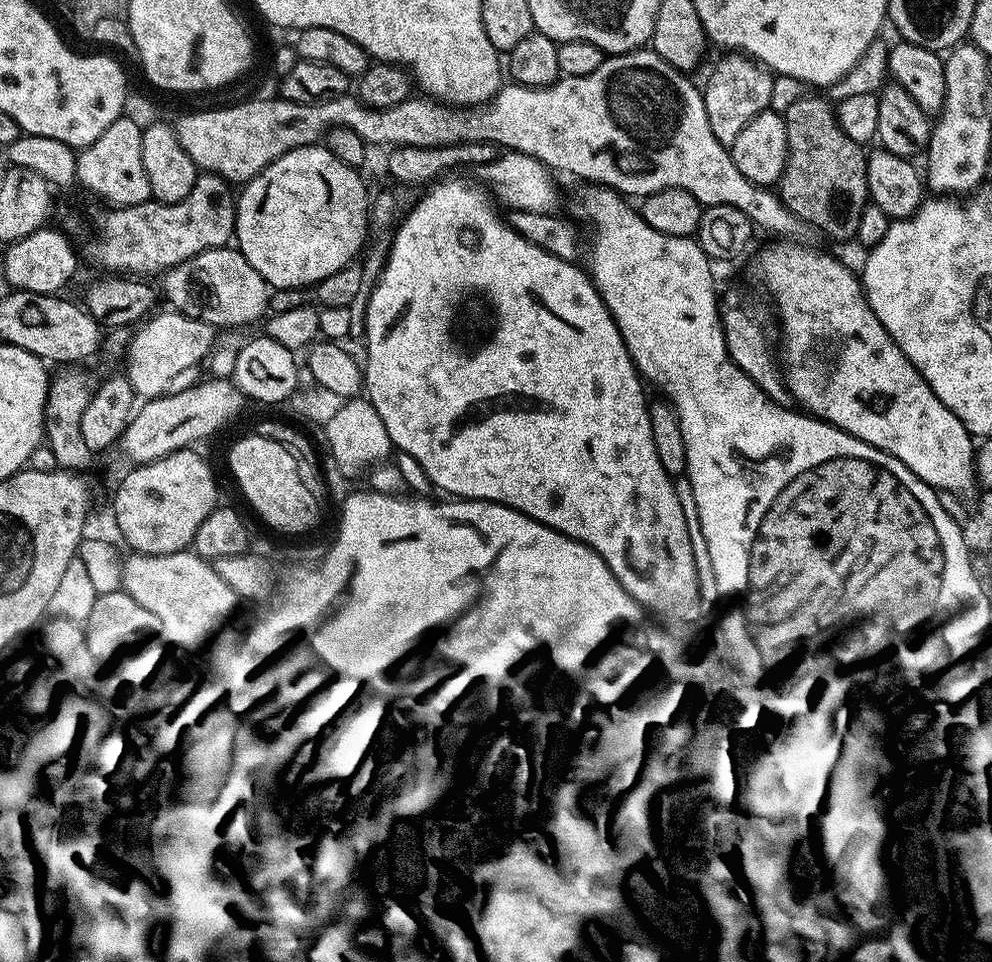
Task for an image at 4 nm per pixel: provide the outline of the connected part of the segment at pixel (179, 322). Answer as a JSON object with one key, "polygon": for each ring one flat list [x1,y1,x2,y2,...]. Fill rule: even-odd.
{"polygon":[[175,310,167,311,155,313,135,329,124,356,128,381,143,399,167,395,172,388,170,382,199,363,201,365,215,344,216,330,211,324]]}

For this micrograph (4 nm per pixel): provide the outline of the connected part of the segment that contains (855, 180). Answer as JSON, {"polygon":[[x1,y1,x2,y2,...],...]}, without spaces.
{"polygon":[[805,94,800,100,794,102,789,109,785,110,782,115,786,122,786,130,788,131,788,162,784,167,784,176,780,179,778,185,780,201,782,201,800,221,807,225,807,227,809,224,810,227,817,228,820,232,825,232,830,239,848,240,851,236,853,239,860,231,860,219,862,218,865,208,867,208,870,203,868,194,868,156,866,155,865,149,858,142,854,142,854,138,850,138,850,134,846,134,846,130,842,130,840,117,834,104,831,104,828,100,823,100,820,96]]}

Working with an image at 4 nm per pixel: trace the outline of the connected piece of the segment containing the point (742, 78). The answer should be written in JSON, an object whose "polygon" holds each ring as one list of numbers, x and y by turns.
{"polygon":[[727,53,711,72,704,85,704,105,714,136,730,148,738,140,738,134,758,113,770,108,775,77,759,61,743,53]]}

